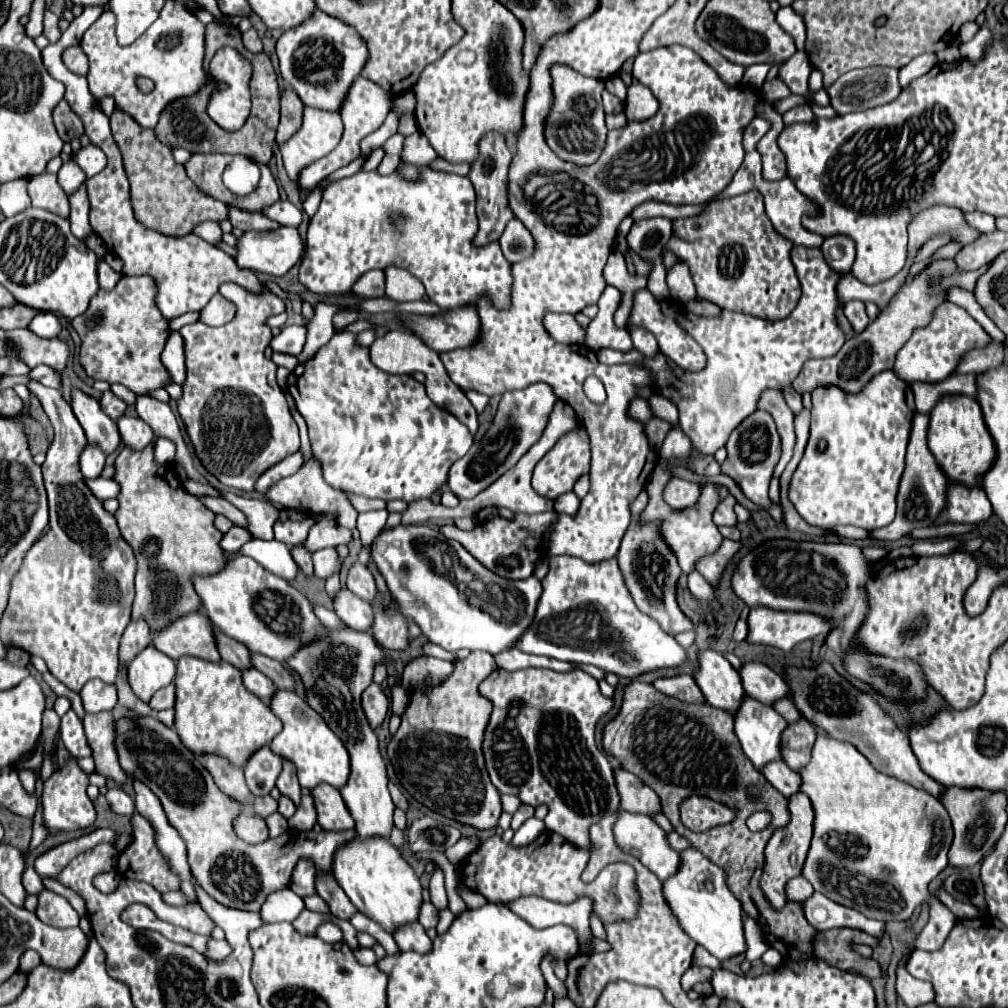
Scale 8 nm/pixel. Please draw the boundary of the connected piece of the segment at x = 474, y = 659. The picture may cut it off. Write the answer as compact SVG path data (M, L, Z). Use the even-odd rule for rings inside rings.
M476 651L466 659L458 659L448 677L414 689L402 723L386 749L400 783L416 801L478 829L496 827L502 813L500 791L488 777L482 753L492 701L478 691L480 681L494 669L498 669L494 657L486 651Z

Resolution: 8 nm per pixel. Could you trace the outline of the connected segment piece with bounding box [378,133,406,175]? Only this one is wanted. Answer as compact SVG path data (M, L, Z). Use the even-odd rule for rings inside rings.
M396 133L392 135L386 143L384 143L384 159L382 163L378 165L378 171L388 175L388 173L394 173L398 163L400 163L400 155L402 155L402 149L404 149L404 135L402 133Z

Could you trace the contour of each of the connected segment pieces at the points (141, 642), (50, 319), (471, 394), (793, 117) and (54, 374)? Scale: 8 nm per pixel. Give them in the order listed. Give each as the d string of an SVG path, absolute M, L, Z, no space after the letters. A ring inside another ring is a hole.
M132 621L120 639L120 665L128 669L132 659L150 645L152 635L144 621Z
M44 313L44 315L36 315L30 323L30 331L34 331L38 337L44 339L54 339L60 335L62 331L62 323L54 313Z
M466 391L466 395L468 395L468 399L472 401L472 405L476 407L478 413L482 413L484 407L488 405L488 401L490 401L488 395L480 395L480 393L476 393L476 391Z
M808 105L794 107L794 109L786 111L782 117L784 117L784 125L792 125L792 123L812 123L812 121L816 121L816 115L812 113L812 109Z
M38 365L38 367L34 367L34 369L30 371L30 375L24 377L24 379L16 379L16 377L14 377L14 383L28 383L30 377L34 377L36 381L40 381L40 383L46 385L46 387L60 389L60 385L62 385L62 375L60 375L60 371L56 371L56 369L48 367L48 365Z

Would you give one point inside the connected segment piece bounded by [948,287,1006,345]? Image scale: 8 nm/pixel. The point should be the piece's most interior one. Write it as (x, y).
(957, 295)

